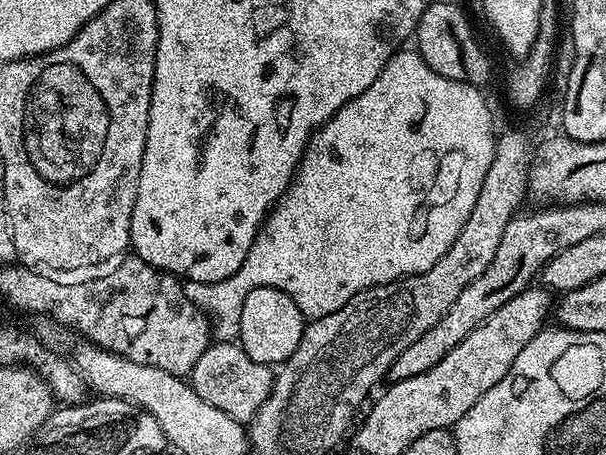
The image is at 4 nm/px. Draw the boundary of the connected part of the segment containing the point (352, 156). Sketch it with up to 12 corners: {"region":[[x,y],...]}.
{"region":[[413,49],[311,134],[230,278],[313,320],[428,272],[494,159],[477,86]]}

